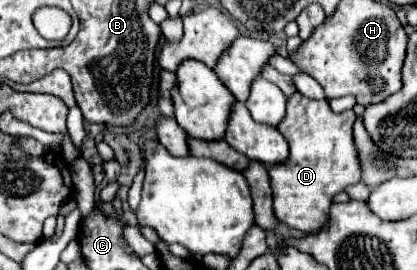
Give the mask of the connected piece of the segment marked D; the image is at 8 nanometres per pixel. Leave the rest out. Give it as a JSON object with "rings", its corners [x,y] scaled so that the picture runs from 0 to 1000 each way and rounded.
{"rings":[[[715,337],[691,359],[686,426],[667,456],[667,485],[695,537],[695,581],[676,604],[643,611],[667,819],[729,863],[758,863],[782,826],[796,730],[825,707],[830,685],[863,670],[863,611],[844,522],[849,441],[849,411],[801,419],[782,367],[739,367]]]}

